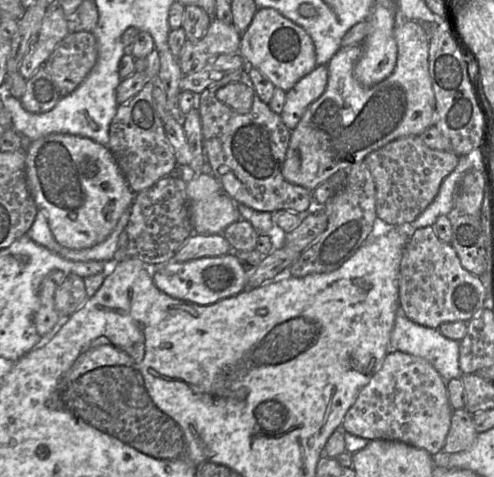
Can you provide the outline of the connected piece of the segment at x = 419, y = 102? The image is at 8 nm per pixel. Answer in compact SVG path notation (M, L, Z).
M406 20L395 24L397 62L394 71L382 82L364 87L354 75L354 68L362 55L362 45L341 48L328 62L328 82L323 94L306 109L299 123L291 130L290 141L281 172L289 183L313 191L341 169L359 163L371 152L402 137L418 136L434 125L435 96L429 76L428 35L423 24Z

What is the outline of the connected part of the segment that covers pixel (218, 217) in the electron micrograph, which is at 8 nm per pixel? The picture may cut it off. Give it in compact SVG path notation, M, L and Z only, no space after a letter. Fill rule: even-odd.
M197 174L186 184L186 193L189 200L190 219L193 232L197 234L222 234L233 222L241 218L237 203L222 189L213 175Z

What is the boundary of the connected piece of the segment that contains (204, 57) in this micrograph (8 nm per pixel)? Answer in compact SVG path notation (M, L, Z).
M212 18L202 39L197 42L186 39L179 55L181 73L188 75L202 69L218 56L237 53L241 34L233 24Z

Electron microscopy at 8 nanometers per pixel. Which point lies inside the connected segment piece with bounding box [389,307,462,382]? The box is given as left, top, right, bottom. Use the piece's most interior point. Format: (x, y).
(407, 336)

